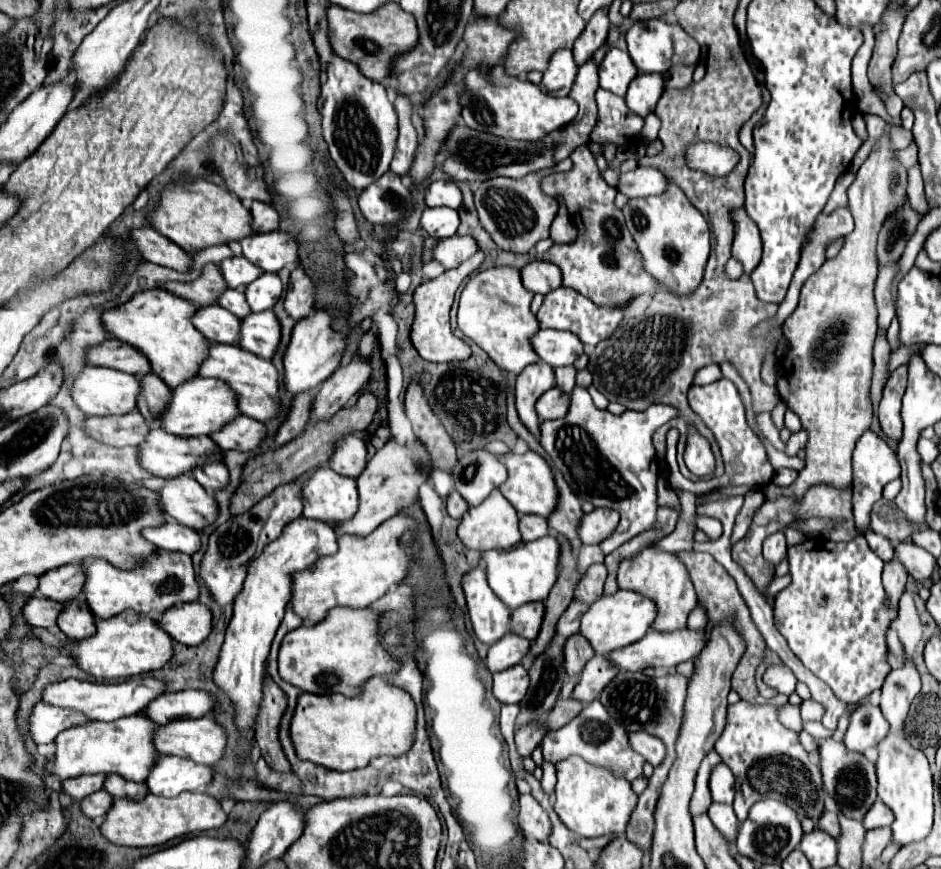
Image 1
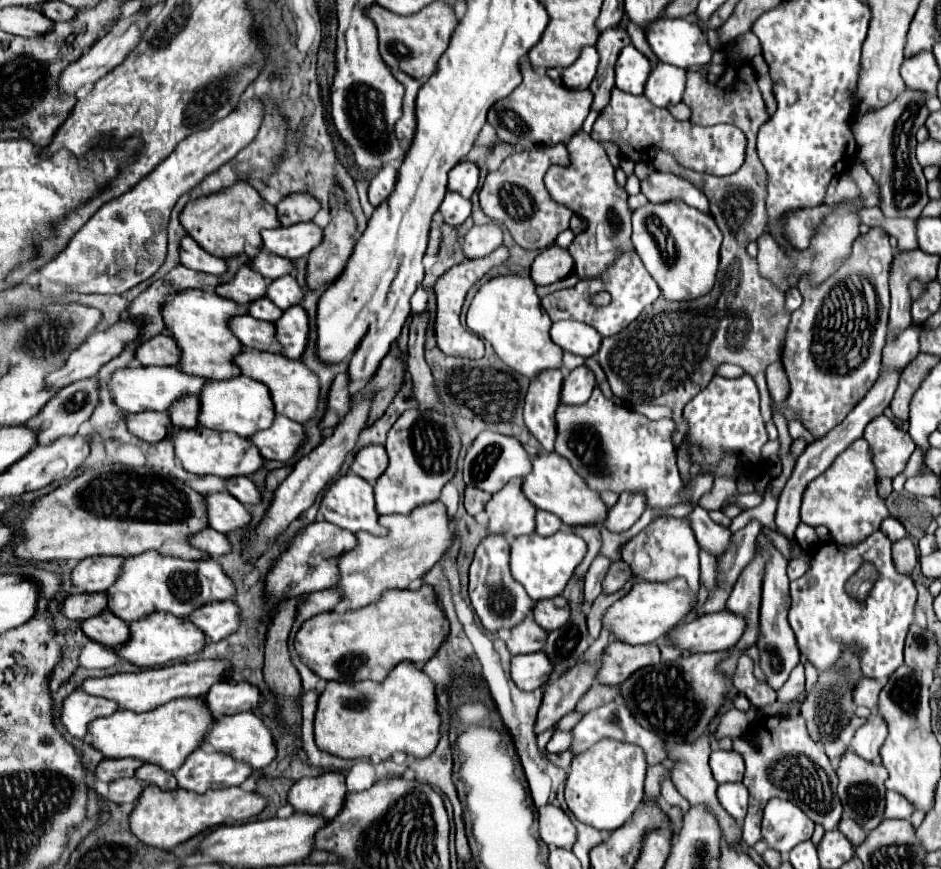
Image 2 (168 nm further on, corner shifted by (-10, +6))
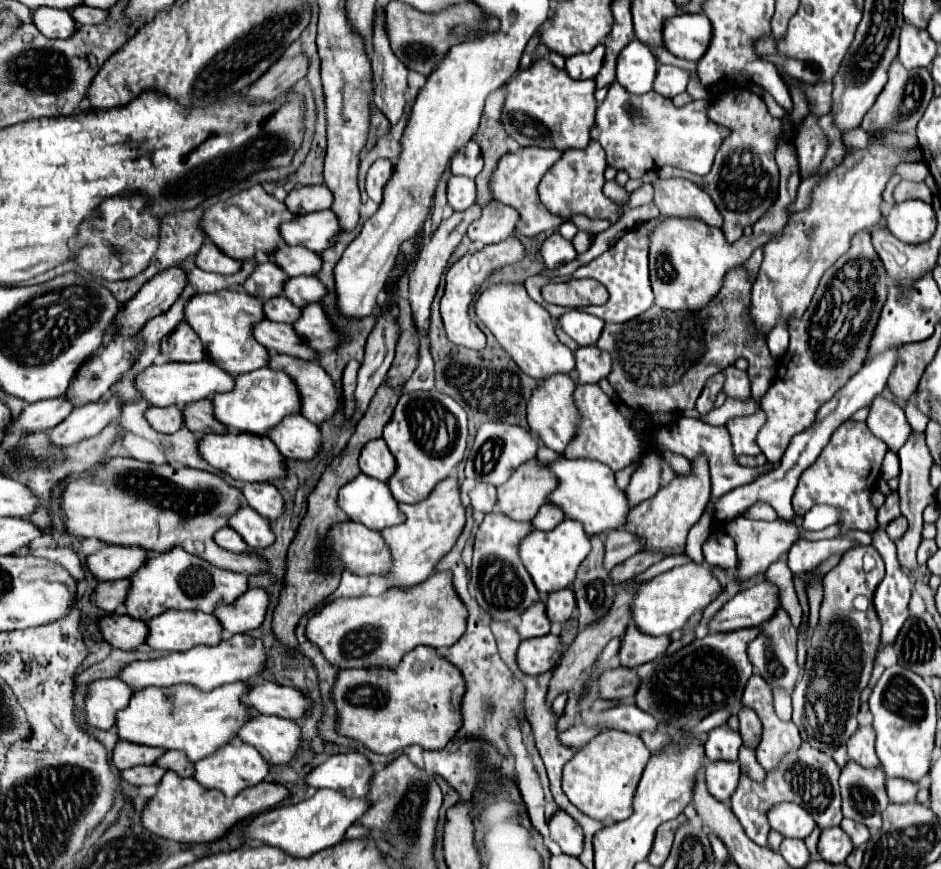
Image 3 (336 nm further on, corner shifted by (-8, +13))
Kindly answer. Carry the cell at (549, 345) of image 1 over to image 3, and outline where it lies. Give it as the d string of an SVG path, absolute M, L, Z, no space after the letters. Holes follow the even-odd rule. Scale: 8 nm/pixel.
M572 309L568 313L564 313L558 319L560 329L570 335L580 347L584 345L596 345L602 329L604 329L604 321L600 321L598 317L580 311L580 309Z

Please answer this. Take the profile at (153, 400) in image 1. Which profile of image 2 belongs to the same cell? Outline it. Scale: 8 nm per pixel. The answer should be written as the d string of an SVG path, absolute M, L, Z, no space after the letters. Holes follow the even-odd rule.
M184 396L182 400L178 400L172 408L170 408L170 418L172 424L176 428L184 428L184 430L196 430L200 428L198 424L198 412L200 412L200 404L198 404L198 396Z

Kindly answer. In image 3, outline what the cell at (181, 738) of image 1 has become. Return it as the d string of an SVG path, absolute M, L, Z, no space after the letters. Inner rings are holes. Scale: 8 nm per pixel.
M254 715L238 729L238 739L256 747L270 765L284 765L300 747L300 727L292 719Z

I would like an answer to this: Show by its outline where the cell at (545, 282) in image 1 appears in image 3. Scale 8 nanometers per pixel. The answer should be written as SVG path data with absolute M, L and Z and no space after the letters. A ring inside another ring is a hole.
M552 233L540 247L542 263L546 269L556 269L576 257L572 241L566 241L560 233Z

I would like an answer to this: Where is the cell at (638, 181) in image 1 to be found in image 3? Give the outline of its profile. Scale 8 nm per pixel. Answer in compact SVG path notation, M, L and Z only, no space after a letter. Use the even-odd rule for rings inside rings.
M656 179L654 187L654 203L660 209L660 215L676 215L676 217L700 217L704 223L722 227L722 217L714 207L708 193L704 193L698 185L688 179Z

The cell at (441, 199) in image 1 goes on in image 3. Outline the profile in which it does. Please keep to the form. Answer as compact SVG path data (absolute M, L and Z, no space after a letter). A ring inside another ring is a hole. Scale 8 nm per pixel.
M470 141L454 159L452 159L452 175L462 175L462 177L470 177L474 179L480 171L482 171L482 153L480 147Z

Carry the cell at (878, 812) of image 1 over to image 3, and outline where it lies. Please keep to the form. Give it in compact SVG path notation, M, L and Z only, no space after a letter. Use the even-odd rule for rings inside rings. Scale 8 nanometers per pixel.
M886 779L886 791L892 803L910 803L916 799L918 785L904 779Z

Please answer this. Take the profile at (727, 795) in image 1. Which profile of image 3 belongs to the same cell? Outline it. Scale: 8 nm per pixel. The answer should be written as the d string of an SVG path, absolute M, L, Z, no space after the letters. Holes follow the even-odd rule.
M722 725L708 733L704 749L710 761L736 761L740 745L742 745L740 733L734 733L732 729L728 729L728 725Z

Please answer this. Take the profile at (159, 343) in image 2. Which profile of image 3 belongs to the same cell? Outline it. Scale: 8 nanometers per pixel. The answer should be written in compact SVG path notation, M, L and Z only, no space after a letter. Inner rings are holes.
M184 321L168 337L164 337L164 341L160 343L160 353L178 363L206 359L198 335Z

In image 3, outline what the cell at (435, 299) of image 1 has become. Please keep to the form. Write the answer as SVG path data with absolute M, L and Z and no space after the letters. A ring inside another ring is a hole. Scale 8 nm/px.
M508 237L496 245L486 245L484 249L472 253L466 253L460 261L456 261L448 273L446 273L446 287L444 287L444 295L440 301L440 313L442 313L442 321L444 321L444 329L446 329L446 337L448 341L452 341L454 345L462 345L468 349L484 349L486 347L486 335L476 327L476 323L468 317L468 307L474 299L474 295L480 291L482 281L496 269L516 263L524 257L524 247L516 237Z

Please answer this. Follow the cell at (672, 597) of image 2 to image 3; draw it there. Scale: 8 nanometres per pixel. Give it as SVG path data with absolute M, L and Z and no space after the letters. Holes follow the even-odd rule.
M694 563L674 567L662 575L656 575L654 579L642 583L636 589L632 605L630 605L632 623L640 629L640 633L646 633L646 635L670 635L672 631L682 629L686 619L694 611L704 609L710 601L714 601L720 591L722 591L722 585L712 575L712 569L708 563L704 563L700 567Z

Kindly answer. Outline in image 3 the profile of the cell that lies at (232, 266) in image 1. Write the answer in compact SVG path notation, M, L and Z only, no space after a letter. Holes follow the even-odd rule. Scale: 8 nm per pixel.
M280 245L274 253L272 253L272 261L286 271L290 277L296 275L314 275L318 273L322 259L320 255L308 251L308 249L300 249L300 247L290 247L290 245Z

